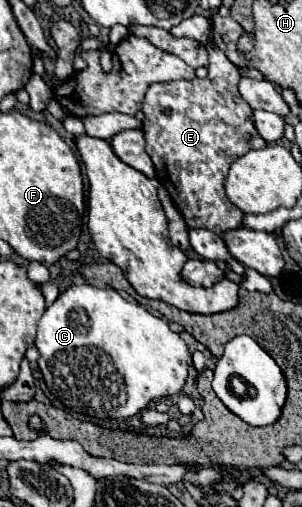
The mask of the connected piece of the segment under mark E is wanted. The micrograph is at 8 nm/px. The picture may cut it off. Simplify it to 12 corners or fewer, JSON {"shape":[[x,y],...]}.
{"shape":[[214,45],[208,77],[152,83],[146,153],[188,227],[244,213],[224,181],[268,143]]}

